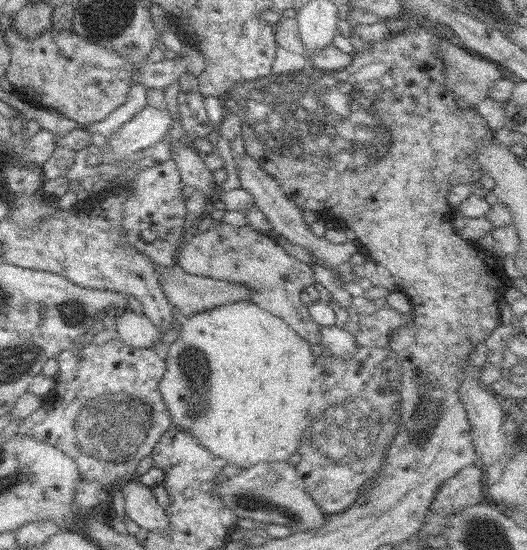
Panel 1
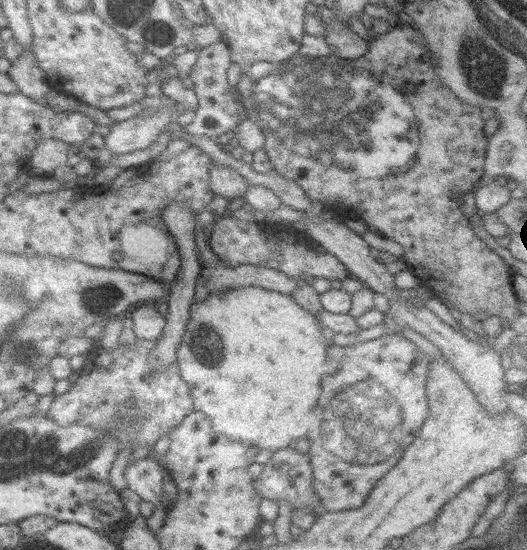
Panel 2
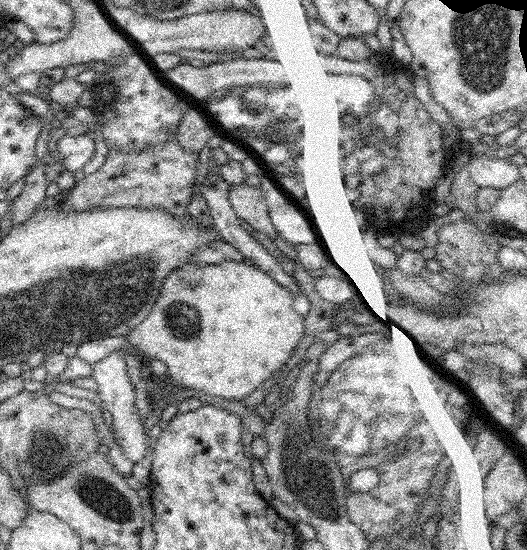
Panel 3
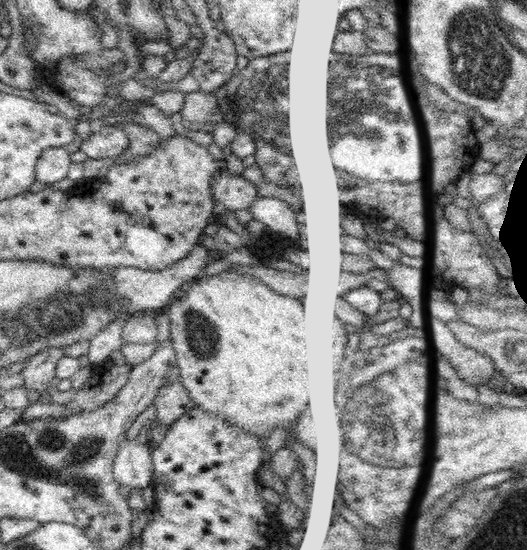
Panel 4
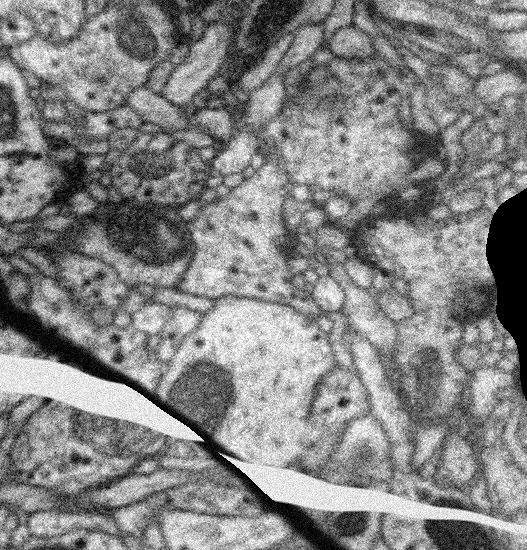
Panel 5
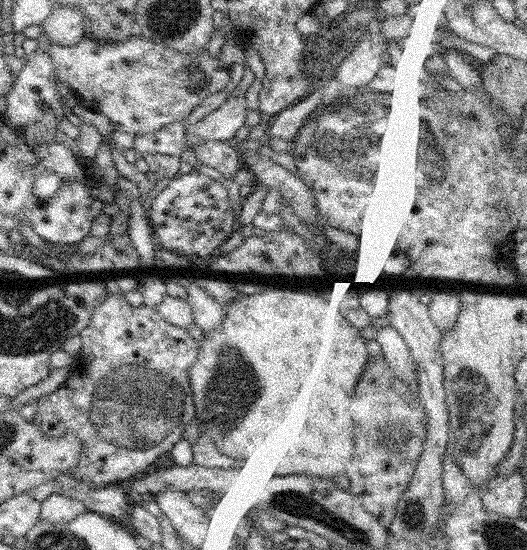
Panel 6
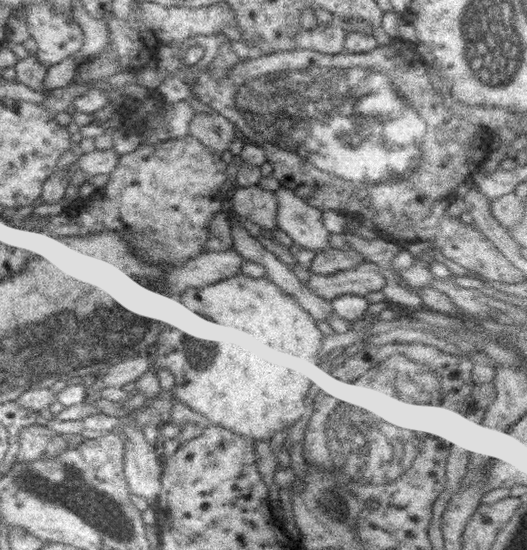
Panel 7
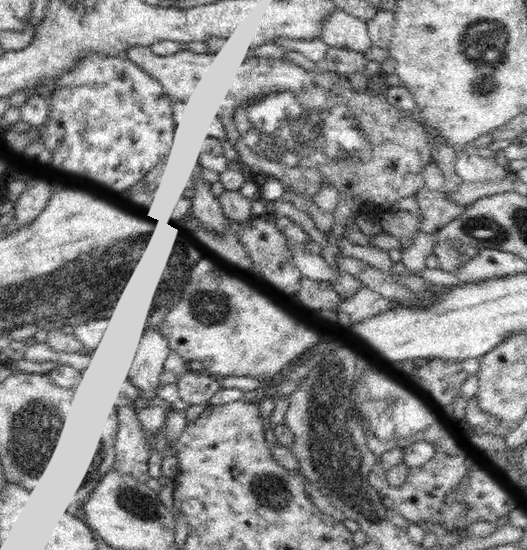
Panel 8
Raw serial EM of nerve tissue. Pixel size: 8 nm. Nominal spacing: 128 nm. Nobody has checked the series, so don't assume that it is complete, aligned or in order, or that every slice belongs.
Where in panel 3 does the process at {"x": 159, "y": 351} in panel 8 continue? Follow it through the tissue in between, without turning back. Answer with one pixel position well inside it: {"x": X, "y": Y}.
{"x": 117, "y": 393}

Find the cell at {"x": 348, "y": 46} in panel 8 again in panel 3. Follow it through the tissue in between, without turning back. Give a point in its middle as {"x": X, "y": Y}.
{"x": 349, "y": 17}

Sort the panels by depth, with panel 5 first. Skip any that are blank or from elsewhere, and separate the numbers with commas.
5, 6, 1, 2, 4, 7, 3, 8

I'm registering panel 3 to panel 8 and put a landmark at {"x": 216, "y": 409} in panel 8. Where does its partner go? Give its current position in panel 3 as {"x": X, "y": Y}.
{"x": 188, "y": 417}

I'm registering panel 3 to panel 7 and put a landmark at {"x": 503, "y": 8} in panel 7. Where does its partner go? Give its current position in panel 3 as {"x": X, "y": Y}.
{"x": 496, "y": 20}

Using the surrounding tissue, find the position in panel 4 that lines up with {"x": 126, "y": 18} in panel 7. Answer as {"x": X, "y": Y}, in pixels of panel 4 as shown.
{"x": 110, "y": 13}

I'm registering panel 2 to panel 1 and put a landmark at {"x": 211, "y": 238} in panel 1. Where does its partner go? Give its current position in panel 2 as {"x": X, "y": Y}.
{"x": 233, "y": 228}

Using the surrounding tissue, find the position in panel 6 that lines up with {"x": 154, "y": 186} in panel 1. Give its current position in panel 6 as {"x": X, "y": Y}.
{"x": 193, "y": 198}

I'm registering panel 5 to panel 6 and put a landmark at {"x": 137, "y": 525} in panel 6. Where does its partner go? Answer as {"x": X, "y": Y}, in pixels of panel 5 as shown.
{"x": 121, "y": 531}

